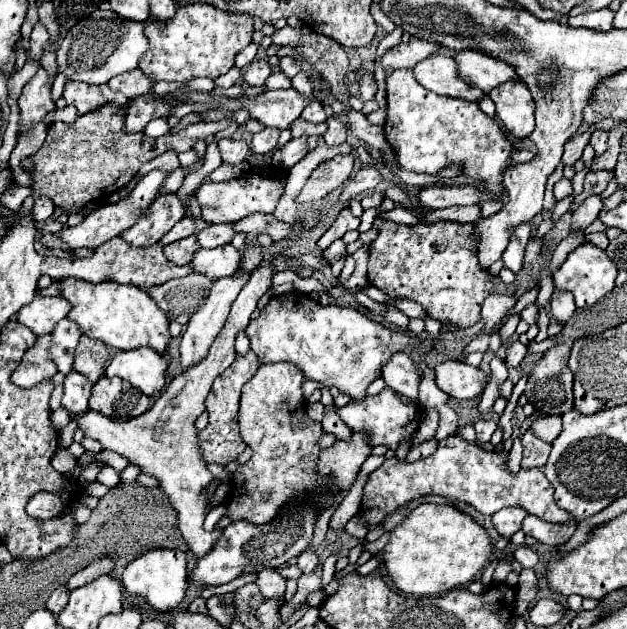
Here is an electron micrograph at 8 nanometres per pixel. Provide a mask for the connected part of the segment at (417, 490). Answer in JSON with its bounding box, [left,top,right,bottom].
[360,435,574,527]

